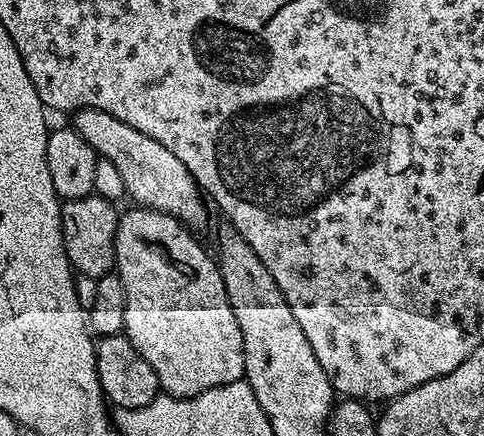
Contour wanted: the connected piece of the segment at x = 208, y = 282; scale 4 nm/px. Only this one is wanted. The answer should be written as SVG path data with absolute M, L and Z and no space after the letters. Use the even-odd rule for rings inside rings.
M130 206L127 212L123 211L118 218L118 229L116 230L116 250L114 251L114 262L116 275L124 282L124 294L126 295L126 309L124 310L124 322L126 327L124 334L140 350L144 362L156 370L159 389L167 396L176 398L192 398L204 390L212 390L216 386L224 386L228 382L236 382L246 375L244 370L244 342L240 334L240 326L236 326L236 314L232 314L232 306L228 302L228 294L224 290L224 278L218 269L217 259L210 256L202 249L202 244L197 240L195 233L181 224L176 218L172 218L163 212L157 212L151 208L141 206Z

